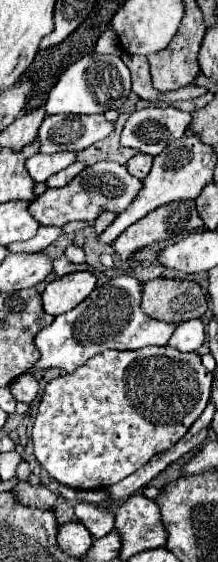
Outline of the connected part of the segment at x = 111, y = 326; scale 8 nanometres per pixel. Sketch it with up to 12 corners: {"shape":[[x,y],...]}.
{"shape":[[119,275],[41,329],[29,373],[73,373],[105,349],[167,345],[175,323]]}

